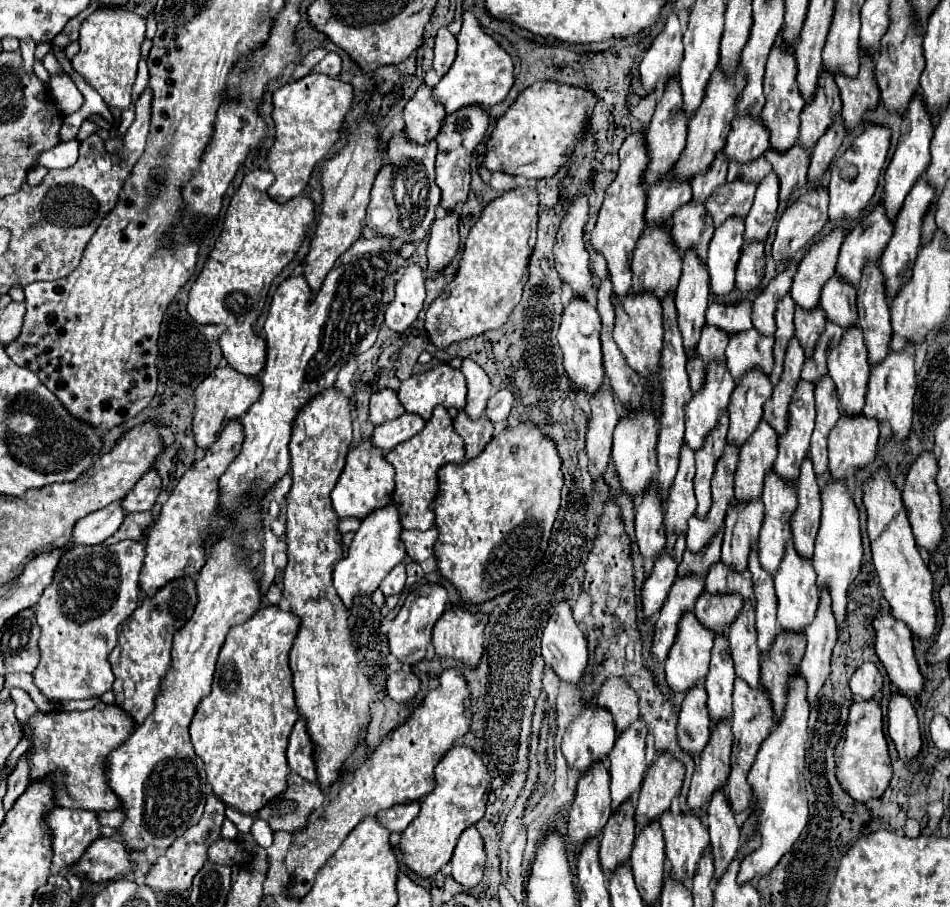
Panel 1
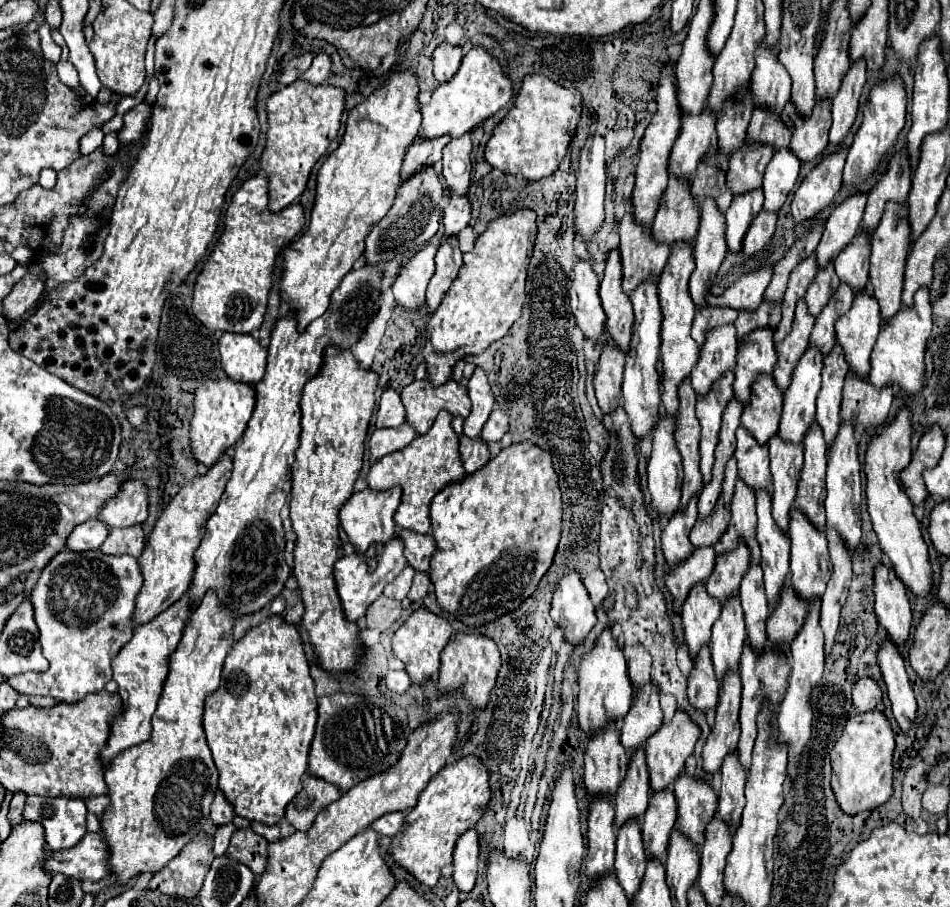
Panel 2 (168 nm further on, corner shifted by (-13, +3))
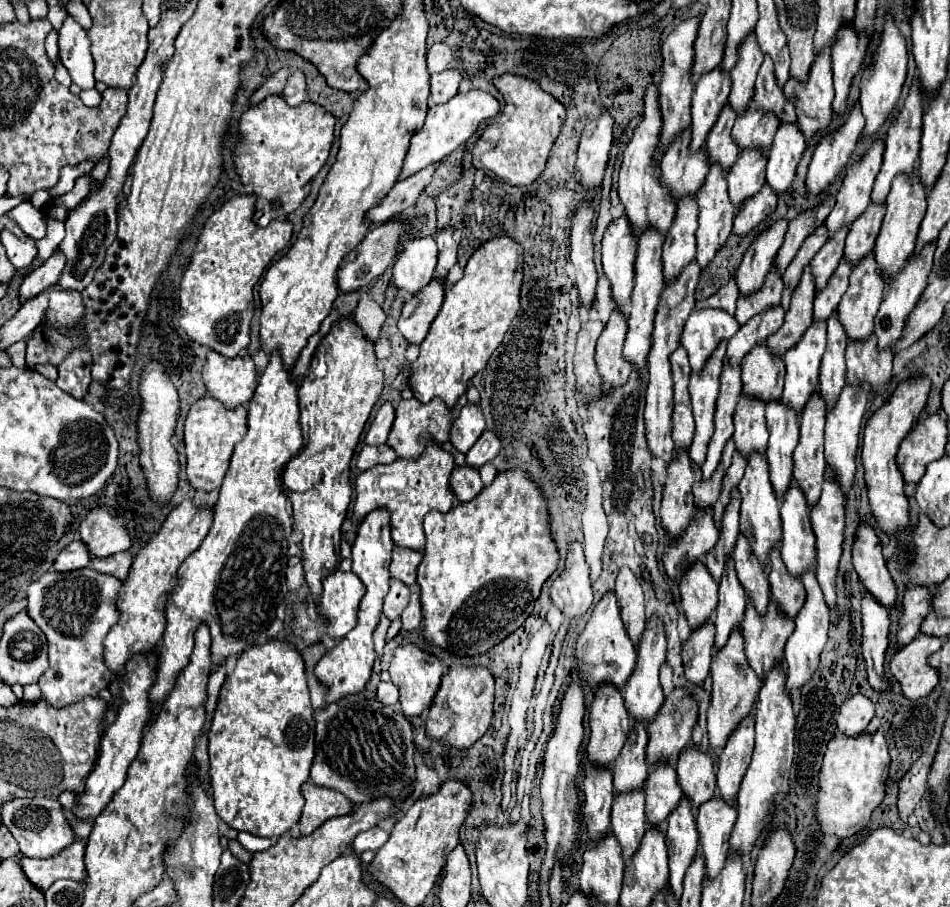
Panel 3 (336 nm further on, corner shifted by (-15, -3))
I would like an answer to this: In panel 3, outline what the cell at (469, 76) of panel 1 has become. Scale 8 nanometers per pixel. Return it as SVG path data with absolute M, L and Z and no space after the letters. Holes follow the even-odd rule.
M471 89L467 93L457 93L455 97L451 97L451 101L447 101L443 105L429 107L421 133L417 133L411 139L411 147L407 151L407 157L405 157L405 163L403 163L403 173L399 175L399 179L405 179L405 177L417 173L419 169L425 169L427 165L441 161L451 151L455 151L459 145L463 145L471 135L475 135L475 131L479 129L479 125L483 121L493 119L499 113L501 113L499 101L491 93L481 91L481 89Z

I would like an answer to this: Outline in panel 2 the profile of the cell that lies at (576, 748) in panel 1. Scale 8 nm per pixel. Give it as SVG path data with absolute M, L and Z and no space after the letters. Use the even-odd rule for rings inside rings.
M605 627L603 633L595 639L595 647L583 655L581 665L577 669L577 717L579 727L591 735L593 731L601 729L609 721L617 721L629 711L629 703L633 701L633 685L627 675L627 659L619 641L611 635L611 627Z

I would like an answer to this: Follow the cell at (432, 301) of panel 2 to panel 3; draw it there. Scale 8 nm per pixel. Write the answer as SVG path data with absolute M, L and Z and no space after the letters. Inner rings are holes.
M431 281L427 289L419 291L405 303L397 327L409 343L421 343L423 337L427 337L429 327L443 305L443 285L447 285L447 281Z

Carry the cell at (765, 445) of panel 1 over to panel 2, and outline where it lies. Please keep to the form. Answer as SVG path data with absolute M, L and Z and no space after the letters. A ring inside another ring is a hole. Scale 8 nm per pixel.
M759 375L751 385L749 405L743 407L741 425L755 435L759 443L767 443L779 431L783 393L771 375Z

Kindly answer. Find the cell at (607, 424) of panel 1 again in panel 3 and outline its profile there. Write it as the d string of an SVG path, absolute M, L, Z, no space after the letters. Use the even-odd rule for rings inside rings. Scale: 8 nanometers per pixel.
M613 309L613 315L597 341L595 363L601 375L601 389L613 389L627 383L631 365L623 359L623 341L627 333L627 321L621 309Z

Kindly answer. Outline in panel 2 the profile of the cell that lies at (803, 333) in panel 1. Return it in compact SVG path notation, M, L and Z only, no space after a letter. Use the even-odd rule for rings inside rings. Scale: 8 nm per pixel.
M827 263L825 267L817 269L817 275L805 293L805 301L809 305L811 315L819 315L821 307L825 307L825 303L829 301L829 295L833 295L837 285L839 285L839 279L833 269L833 263Z

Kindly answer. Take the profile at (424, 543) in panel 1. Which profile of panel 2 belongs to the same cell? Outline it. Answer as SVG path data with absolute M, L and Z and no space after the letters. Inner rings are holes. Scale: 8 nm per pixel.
M397 531L397 537L405 545L405 559L415 571L429 571L429 559L433 555L433 537L417 535L413 531Z

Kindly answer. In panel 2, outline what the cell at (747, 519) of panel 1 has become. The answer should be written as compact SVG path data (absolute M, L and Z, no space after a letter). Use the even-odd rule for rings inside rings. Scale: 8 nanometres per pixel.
M739 427L737 433L737 465L739 465L739 475L745 479L745 483L755 491L755 489L767 489L771 491L771 475L769 475L769 453L767 445L761 445L755 441L755 437Z

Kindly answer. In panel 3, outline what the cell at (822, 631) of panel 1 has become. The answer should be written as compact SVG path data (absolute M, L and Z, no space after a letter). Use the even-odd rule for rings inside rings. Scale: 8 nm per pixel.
M831 469L825 471L825 483L823 483L823 493L819 503L811 509L811 525L817 537L817 579L819 585L823 589L825 595L825 603L829 609L835 609L835 601L837 601L837 593L835 593L835 577L839 571L839 559L843 553L843 529L845 529L845 499L841 489L837 487L837 483L833 481Z

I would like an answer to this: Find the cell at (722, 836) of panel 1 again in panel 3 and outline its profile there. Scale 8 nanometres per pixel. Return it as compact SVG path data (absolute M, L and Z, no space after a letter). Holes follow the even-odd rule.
M745 717L719 755L717 789L719 795L729 803L735 803L739 785L743 781L743 773L747 771L747 765L751 761L753 747L755 747L753 717Z

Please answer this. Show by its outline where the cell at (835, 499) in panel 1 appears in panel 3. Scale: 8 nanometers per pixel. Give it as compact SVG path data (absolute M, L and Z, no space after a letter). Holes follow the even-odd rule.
M845 385L835 409L827 415L827 427L825 427L825 459L831 469L835 469L835 477L839 477L839 489L843 489L843 495L847 497L851 487L853 487L853 477L855 477L855 455L857 455L857 445L859 445L859 429L867 405L867 385L861 389L853 389L851 385Z

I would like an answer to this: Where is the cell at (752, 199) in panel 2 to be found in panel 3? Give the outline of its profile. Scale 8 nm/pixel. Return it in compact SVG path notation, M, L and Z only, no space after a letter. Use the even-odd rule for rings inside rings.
M745 149L727 175L729 183L729 199L739 209L747 197L759 193L765 185L765 165L767 157L763 153L755 153L753 149Z

